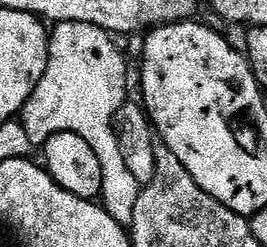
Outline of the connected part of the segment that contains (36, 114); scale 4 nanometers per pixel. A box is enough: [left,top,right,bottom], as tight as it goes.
[22,23,142,224]

